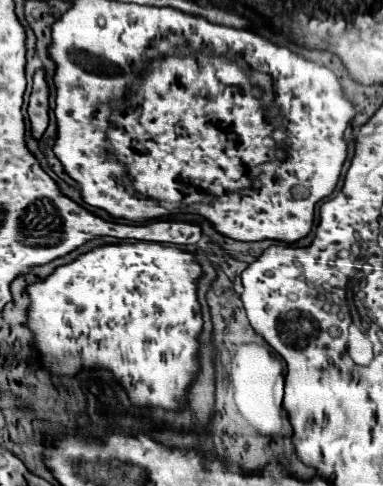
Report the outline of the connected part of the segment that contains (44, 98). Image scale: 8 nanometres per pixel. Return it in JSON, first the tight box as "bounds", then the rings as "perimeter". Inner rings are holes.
{"bounds":[28,71,48,139],"perimeter":[[[36,71],[34,75],[34,89],[30,95],[28,105],[28,117],[30,117],[30,131],[34,139],[40,139],[42,133],[48,127],[48,85],[44,81],[44,71]]]}

